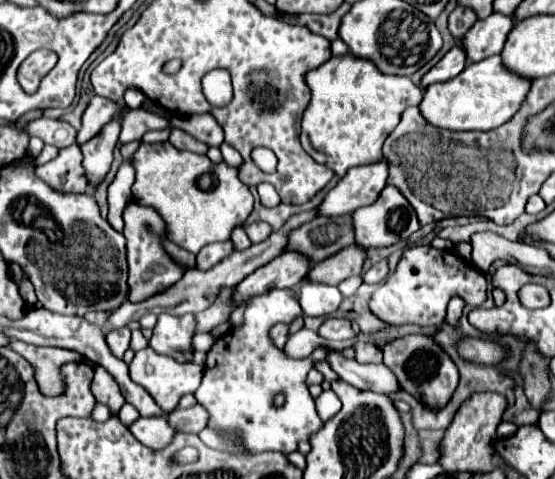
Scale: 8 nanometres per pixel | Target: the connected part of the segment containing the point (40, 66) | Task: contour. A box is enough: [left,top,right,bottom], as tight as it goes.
[18,51,56,93]

